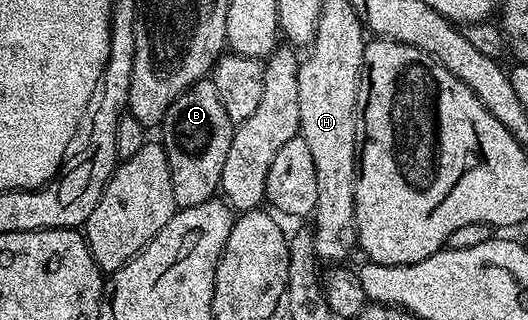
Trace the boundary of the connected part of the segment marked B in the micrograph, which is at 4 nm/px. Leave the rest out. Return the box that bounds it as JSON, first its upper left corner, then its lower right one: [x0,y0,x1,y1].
[159,79,234,209]

